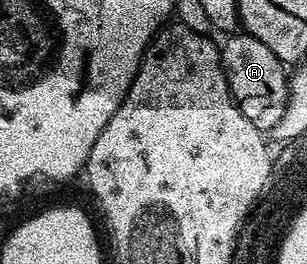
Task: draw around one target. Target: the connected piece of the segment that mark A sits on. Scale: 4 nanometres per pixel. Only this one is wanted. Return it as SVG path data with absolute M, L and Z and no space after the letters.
M246 33L232 34L227 44L222 44L223 72L236 105L253 121L253 125L264 133L278 128L279 118L287 108L288 72L285 64L274 55L269 46L263 45L255 36Z

